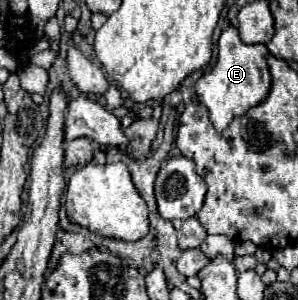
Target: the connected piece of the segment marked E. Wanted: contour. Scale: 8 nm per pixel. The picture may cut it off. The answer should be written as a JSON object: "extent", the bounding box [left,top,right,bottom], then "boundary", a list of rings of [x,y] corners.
{"extent":[196,27,270,131],"boundary":[[[228,27],[226,31],[222,31],[218,39],[218,61],[214,69],[196,81],[198,101],[208,107],[210,119],[218,131],[224,131],[236,115],[246,113],[250,107],[266,99],[270,91],[270,73],[264,59],[266,53],[266,45],[242,43],[236,27]]]}

